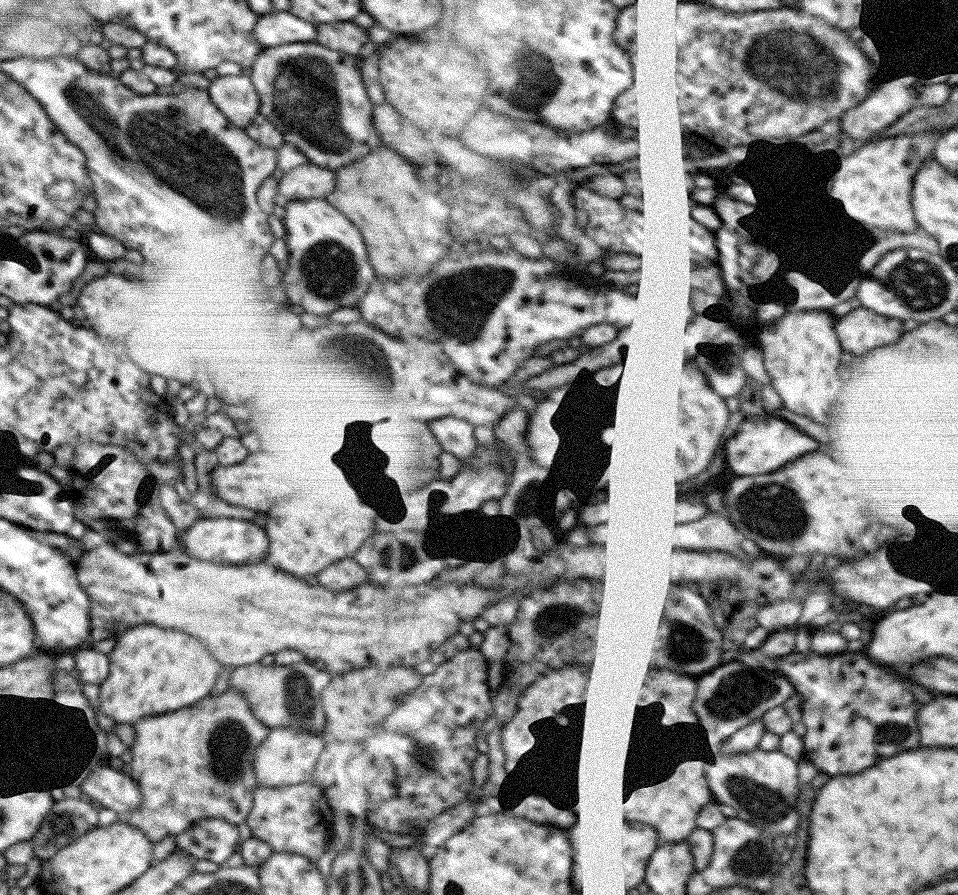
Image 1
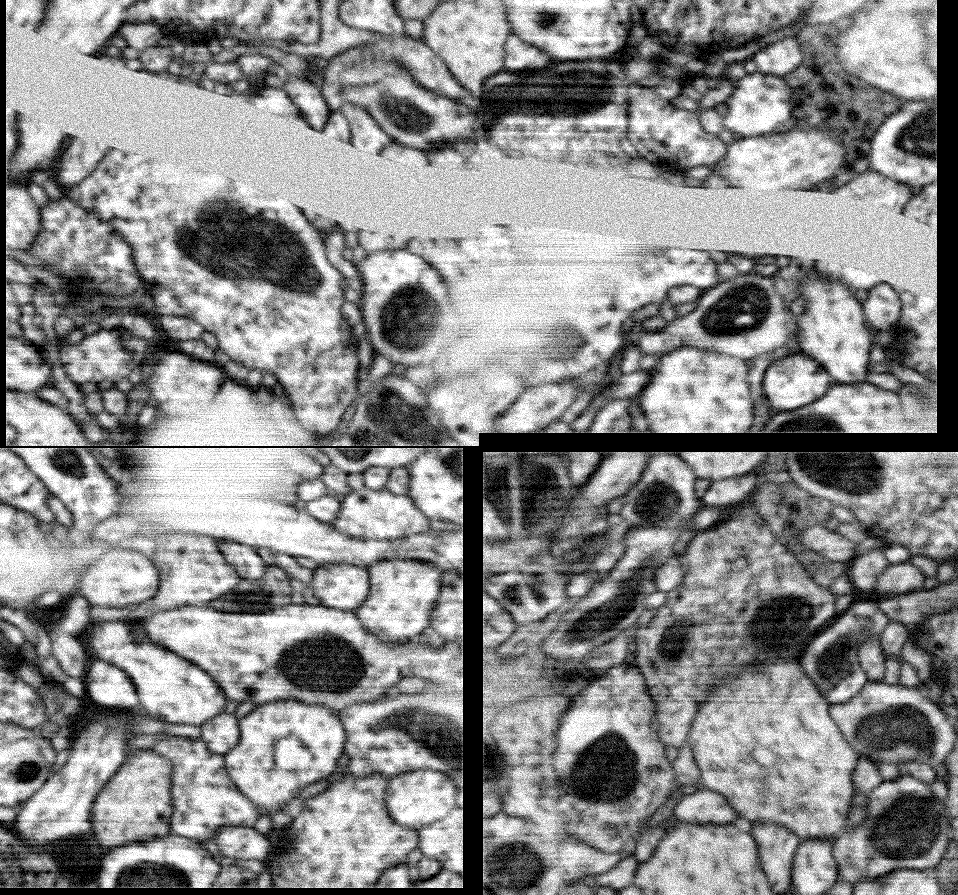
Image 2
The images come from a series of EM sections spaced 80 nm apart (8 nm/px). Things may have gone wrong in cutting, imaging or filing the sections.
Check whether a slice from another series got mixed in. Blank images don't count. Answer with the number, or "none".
none

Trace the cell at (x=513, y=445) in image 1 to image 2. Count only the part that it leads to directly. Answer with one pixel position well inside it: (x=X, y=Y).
(x=665, y=498)

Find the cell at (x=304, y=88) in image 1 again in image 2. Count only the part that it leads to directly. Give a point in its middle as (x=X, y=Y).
(x=409, y=116)

